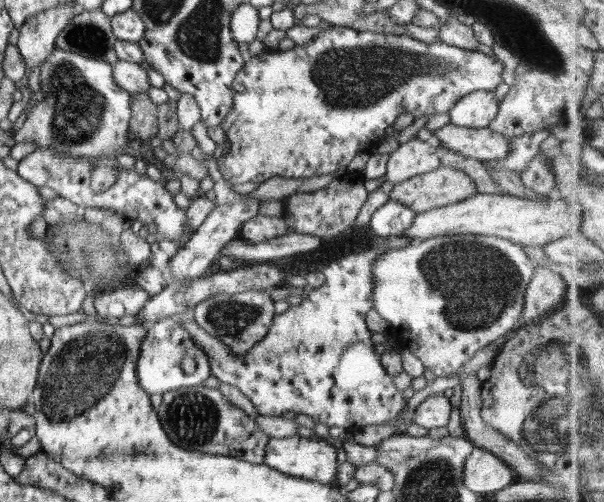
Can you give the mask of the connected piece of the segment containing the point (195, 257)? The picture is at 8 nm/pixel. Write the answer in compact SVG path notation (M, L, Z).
M200 120L197 121L190 132L197 143L199 143L205 155L204 159L209 169L209 175L214 181L212 189L215 191L216 199L211 206L211 211L207 214L207 218L203 219L203 223L200 224L190 237L189 243L185 243L183 249L178 249L177 253L167 262L167 265L171 268L173 279L177 282L199 278L207 267L211 265L211 261L213 261L215 257L219 258L221 249L223 249L231 239L239 236L242 224L260 213L261 205L255 197L235 192L231 188L231 184L223 177L219 171L219 161L214 157L214 150L217 144L208 136L207 127L205 127L204 122Z

